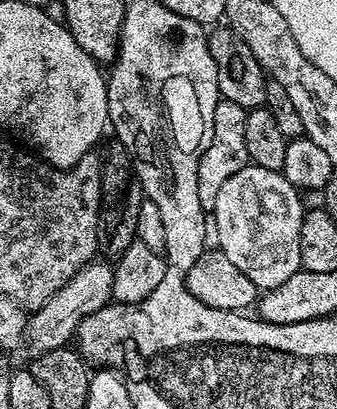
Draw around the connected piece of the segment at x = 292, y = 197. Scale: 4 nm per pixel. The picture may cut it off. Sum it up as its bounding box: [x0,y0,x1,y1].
[213,163,305,291]

